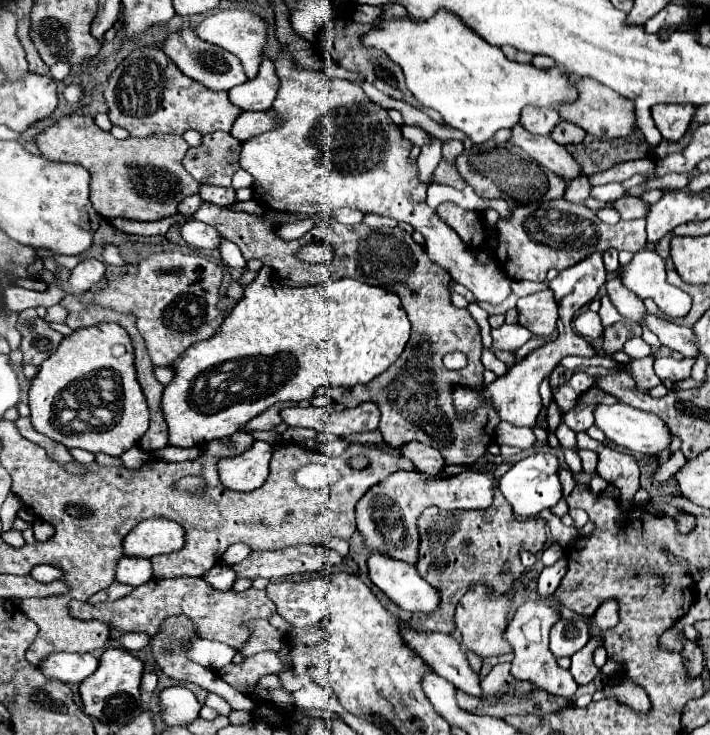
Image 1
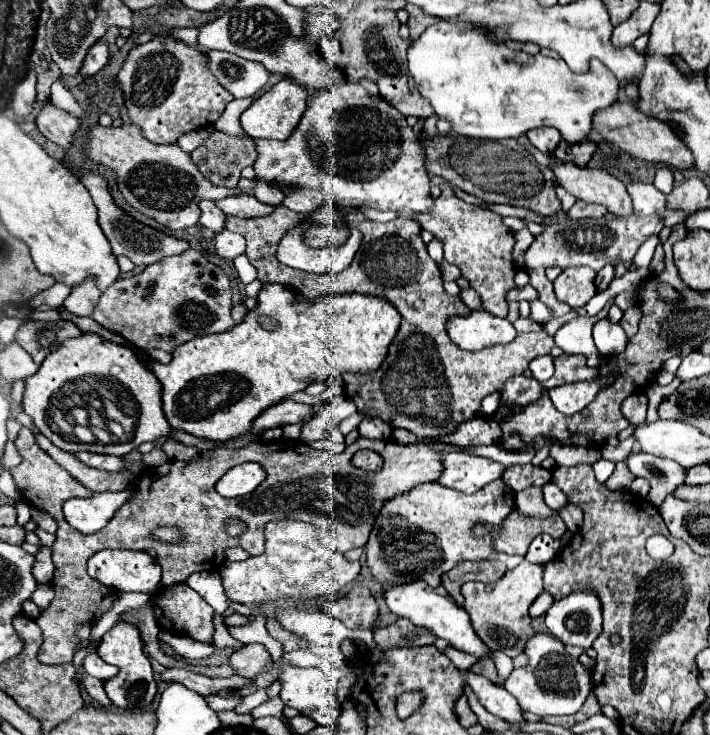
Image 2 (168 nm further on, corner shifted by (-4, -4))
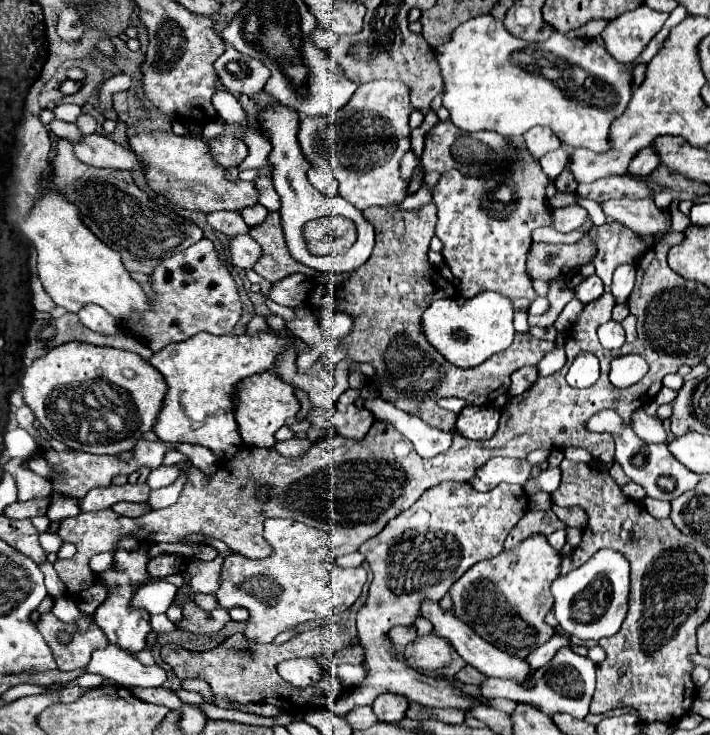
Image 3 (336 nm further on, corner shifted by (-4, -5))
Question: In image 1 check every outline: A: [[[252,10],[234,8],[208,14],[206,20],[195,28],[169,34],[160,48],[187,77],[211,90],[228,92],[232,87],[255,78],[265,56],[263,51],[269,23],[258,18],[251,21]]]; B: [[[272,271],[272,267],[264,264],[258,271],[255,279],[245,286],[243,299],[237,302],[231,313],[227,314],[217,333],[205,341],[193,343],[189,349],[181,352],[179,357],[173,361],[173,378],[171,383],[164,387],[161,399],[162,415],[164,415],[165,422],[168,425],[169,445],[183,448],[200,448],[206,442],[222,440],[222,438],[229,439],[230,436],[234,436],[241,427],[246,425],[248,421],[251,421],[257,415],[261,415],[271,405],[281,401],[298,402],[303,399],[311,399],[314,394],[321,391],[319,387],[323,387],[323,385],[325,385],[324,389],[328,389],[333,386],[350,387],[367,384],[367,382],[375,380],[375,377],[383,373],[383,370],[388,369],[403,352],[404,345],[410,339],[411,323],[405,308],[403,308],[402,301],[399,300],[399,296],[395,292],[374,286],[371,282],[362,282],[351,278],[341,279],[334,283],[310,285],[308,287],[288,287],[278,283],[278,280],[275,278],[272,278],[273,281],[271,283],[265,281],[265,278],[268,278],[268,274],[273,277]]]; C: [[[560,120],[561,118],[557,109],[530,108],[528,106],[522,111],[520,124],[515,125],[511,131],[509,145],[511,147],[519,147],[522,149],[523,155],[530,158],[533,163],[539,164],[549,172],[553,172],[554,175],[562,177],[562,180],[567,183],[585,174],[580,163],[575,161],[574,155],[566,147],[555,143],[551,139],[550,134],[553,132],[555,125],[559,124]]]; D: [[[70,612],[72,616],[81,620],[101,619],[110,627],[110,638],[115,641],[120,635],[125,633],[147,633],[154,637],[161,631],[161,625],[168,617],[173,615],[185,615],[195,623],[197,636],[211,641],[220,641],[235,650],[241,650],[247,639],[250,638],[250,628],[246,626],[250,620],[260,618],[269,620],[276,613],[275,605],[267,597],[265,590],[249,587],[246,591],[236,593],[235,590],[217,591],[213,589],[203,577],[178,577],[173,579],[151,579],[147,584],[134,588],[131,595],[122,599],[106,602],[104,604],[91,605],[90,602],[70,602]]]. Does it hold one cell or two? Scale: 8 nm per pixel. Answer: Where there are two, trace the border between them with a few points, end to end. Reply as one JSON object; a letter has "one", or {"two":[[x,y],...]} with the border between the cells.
{"A":{"two":[[194,28],[193,32],[202,40],[211,42],[230,52],[240,62],[248,79]]},"B":"one","C":{"two":[[520,123],[528,132],[549,136]]},"D":"one"}

